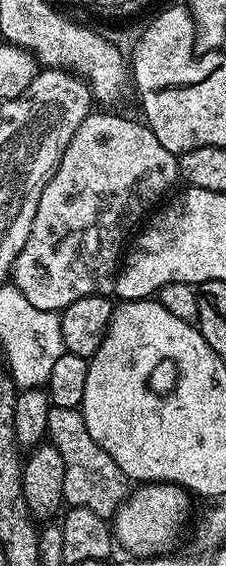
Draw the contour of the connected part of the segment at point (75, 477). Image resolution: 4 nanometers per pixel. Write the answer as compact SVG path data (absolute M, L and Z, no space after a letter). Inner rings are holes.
M51 406L48 412L46 438L49 445L54 446L64 460L65 505L88 508L96 512L96 516L107 520L113 519L115 512L128 497L128 479L116 464L116 460L112 460L112 456L108 456L108 452L104 452L104 448L100 448L96 440L92 440L92 432L88 432L88 424L81 409Z

